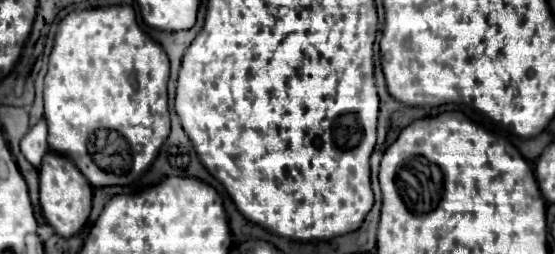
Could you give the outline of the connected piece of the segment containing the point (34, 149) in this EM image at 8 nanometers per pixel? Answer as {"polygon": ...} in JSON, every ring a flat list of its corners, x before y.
{"polygon":[[40,120,36,126,30,128,30,132,20,140,20,150,26,156,26,160,38,168,42,162,42,156,48,152,48,128,46,128,46,120]]}

